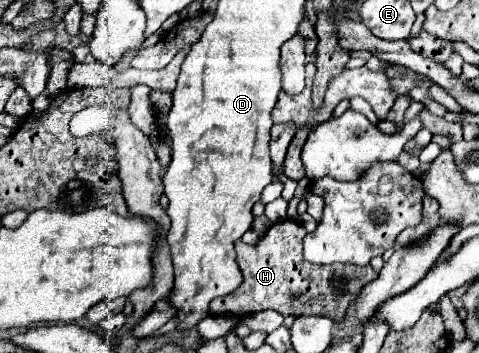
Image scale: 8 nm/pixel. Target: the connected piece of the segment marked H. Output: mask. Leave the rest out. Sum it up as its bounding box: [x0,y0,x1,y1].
[210,220,378,316]

